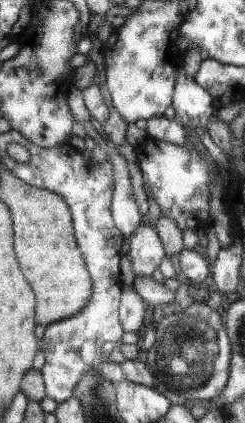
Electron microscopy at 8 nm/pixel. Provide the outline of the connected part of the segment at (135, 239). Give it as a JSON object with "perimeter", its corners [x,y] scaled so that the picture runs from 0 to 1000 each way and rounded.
{"perimeter":[[[580,527],[539,556],[531,556],[527,619],[539,624],[539,645],[555,657],[620,657],[637,634],[678,610],[673,579],[645,558],[637,539]]]}

